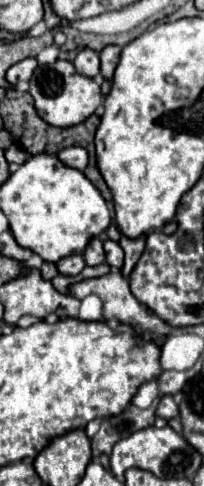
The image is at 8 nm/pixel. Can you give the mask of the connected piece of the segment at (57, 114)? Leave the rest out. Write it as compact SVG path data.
M56 60L54 64L38 66L30 80L30 96L34 98L38 116L58 128L68 128L68 126L76 126L84 122L102 104L100 84L94 78L80 76L72 68L72 64L66 60Z

